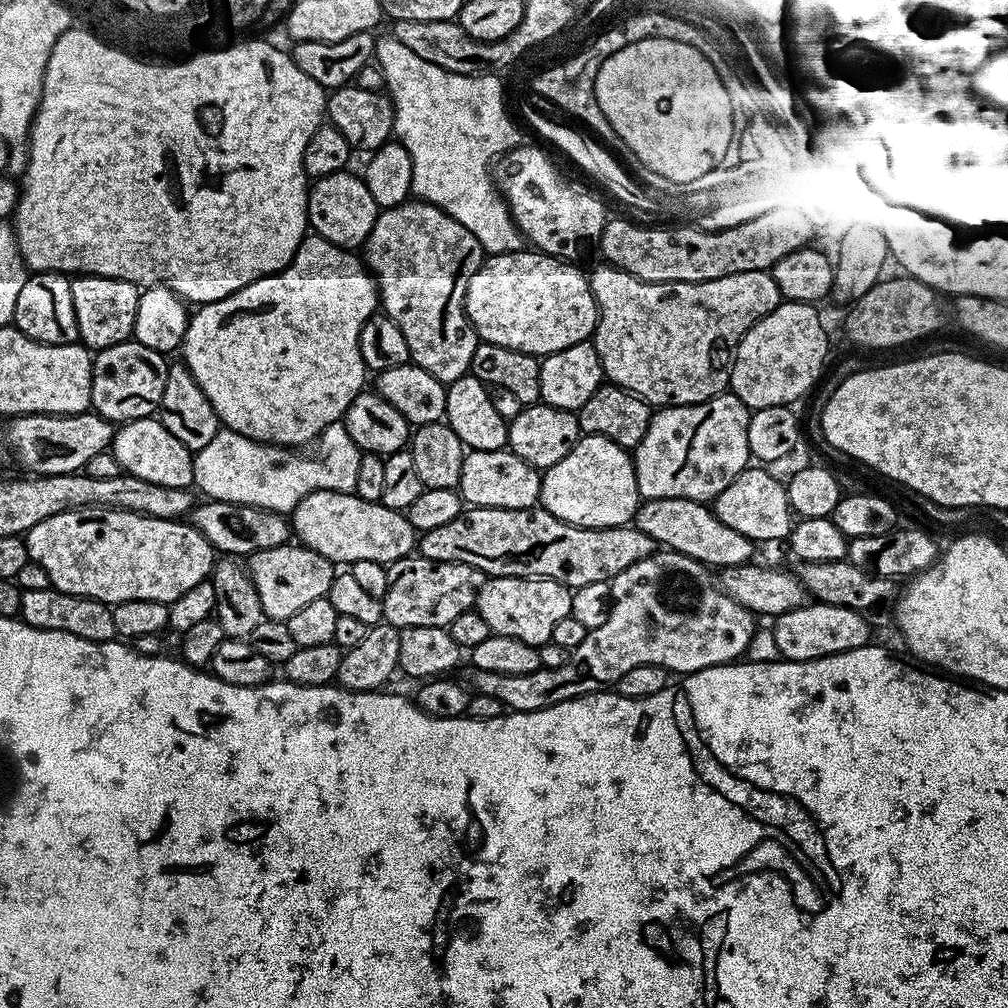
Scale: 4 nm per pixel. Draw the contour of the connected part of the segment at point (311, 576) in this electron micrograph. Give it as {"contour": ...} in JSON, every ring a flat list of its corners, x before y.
{"contour":[[296,542,274,546,274,550,258,550,247,557,246,567,248,576,254,582,254,590,258,592,258,602,262,602,265,617,285,622,296,611,302,610,302,606,314,602,314,598,327,596,334,575,331,560]]}

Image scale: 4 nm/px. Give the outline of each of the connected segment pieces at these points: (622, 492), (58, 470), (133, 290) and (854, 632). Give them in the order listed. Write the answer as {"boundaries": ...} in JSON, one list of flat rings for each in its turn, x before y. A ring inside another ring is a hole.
{"boundaries":[[[581,435,562,462,543,469,539,503,554,518,579,528,623,528,642,503,633,457,606,438]],[[79,412,73,416,54,414,26,414,7,421,8,448,12,456,25,468,25,473,38,476,79,472,90,462,90,457,111,449,114,428,95,412]],[[77,275,72,280,74,314,78,322,79,343,89,350,109,348,133,339,134,318,142,289,139,284,105,276]],[[806,602,798,610,775,617,772,640,785,660,817,660,862,648,869,643,868,620,864,612,856,612,846,606]]]}

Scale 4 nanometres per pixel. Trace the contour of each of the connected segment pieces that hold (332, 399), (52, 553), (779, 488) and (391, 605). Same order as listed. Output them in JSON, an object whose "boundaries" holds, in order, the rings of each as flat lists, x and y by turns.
{"boundaries":[[[308,234,298,246,294,258,282,271,258,278,254,282,250,282,250,286,246,286,218,302,199,305,191,313,182,345,182,353,184,352,182,363,188,367,188,373,192,375,194,382,202,390,202,394,206,394,206,398,210,398,210,406,214,406,221,425,227,431,237,432,263,444,278,444,282,448,299,449,301,446,311,445,320,432,326,430,326,426,337,423,350,406,350,402,354,402,356,395,365,387,366,369,360,349,360,335,362,326,372,317,377,308,376,282,362,263,361,257,353,254,347,248,339,248,329,240,323,240,318,235]],[[75,508,38,522,26,533,28,559,38,562,50,574,52,587,66,594,85,596,115,606,132,599,146,599,171,605,186,590,209,579,214,567,214,549,191,523,138,514,121,508]],[[749,466,716,495,714,511,730,530,750,538,753,542,760,540,787,541,794,523,794,513,788,501,788,489,785,481,775,480,764,466]],[[419,554,404,556,387,565,388,585,382,598,384,620,393,628,410,626,438,626,447,628,458,614,473,607,476,595,485,582,484,573,474,566,454,562,434,562]]]}

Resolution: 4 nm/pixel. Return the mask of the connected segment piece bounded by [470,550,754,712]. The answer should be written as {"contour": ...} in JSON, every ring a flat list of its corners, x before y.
{"contour":[[658,550,650,558,642,558,642,562,634,562,634,566,622,570,611,585,613,602,606,622,588,631,586,638,582,638,582,646,571,649,563,666,541,667,530,674,498,674,498,670,472,668,471,687,477,693,498,698,508,712,533,712,558,706,558,702,566,702,570,698,611,689,618,678,622,678,626,670,634,670,634,666,653,664,667,668,672,674,691,674,739,661,743,657,740,655,752,644,753,613,747,612,734,602,734,598,724,593,709,565,700,564,686,554]]}

